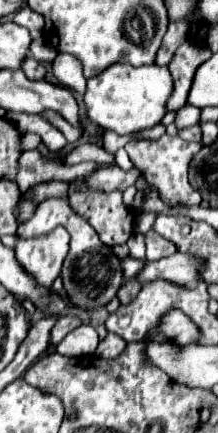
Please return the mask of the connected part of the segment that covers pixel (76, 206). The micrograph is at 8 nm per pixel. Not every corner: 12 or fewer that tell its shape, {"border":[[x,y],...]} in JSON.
{"border":[[77,190],[73,210],[95,228],[103,244],[125,244],[133,212],[123,194]]}

